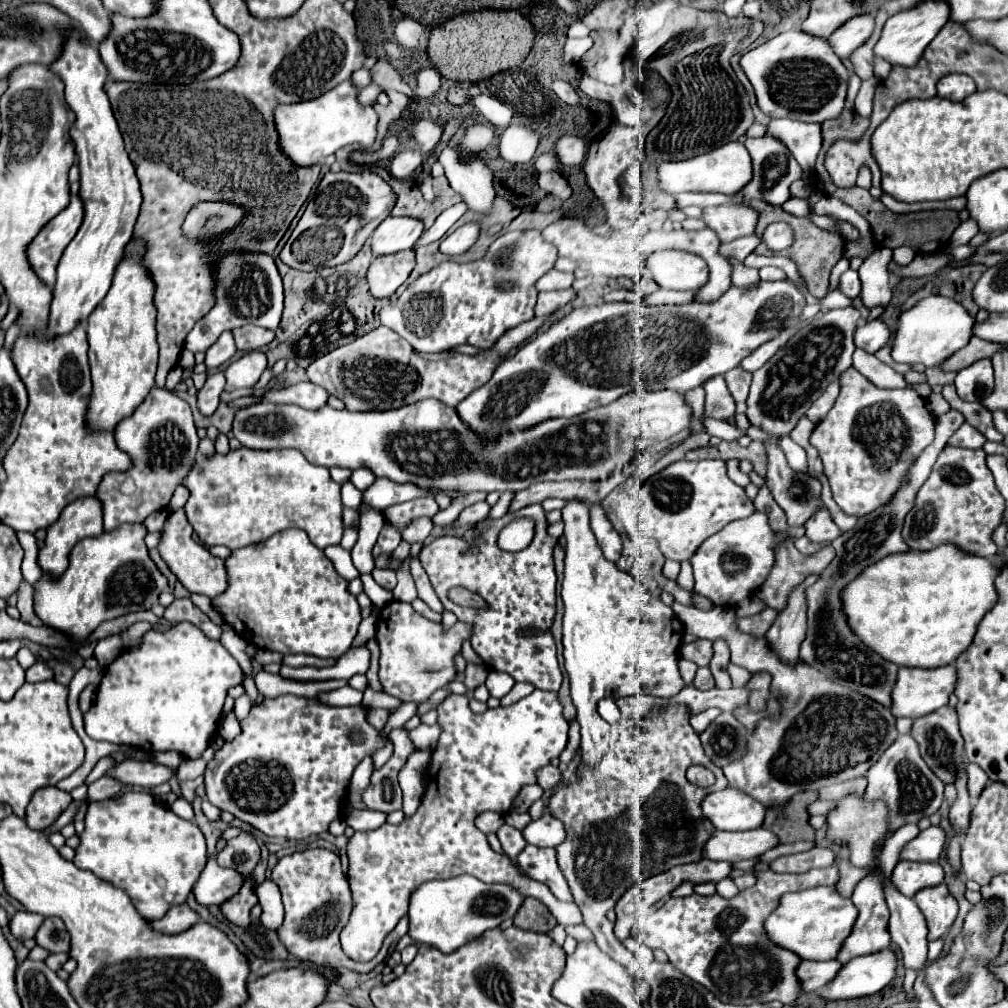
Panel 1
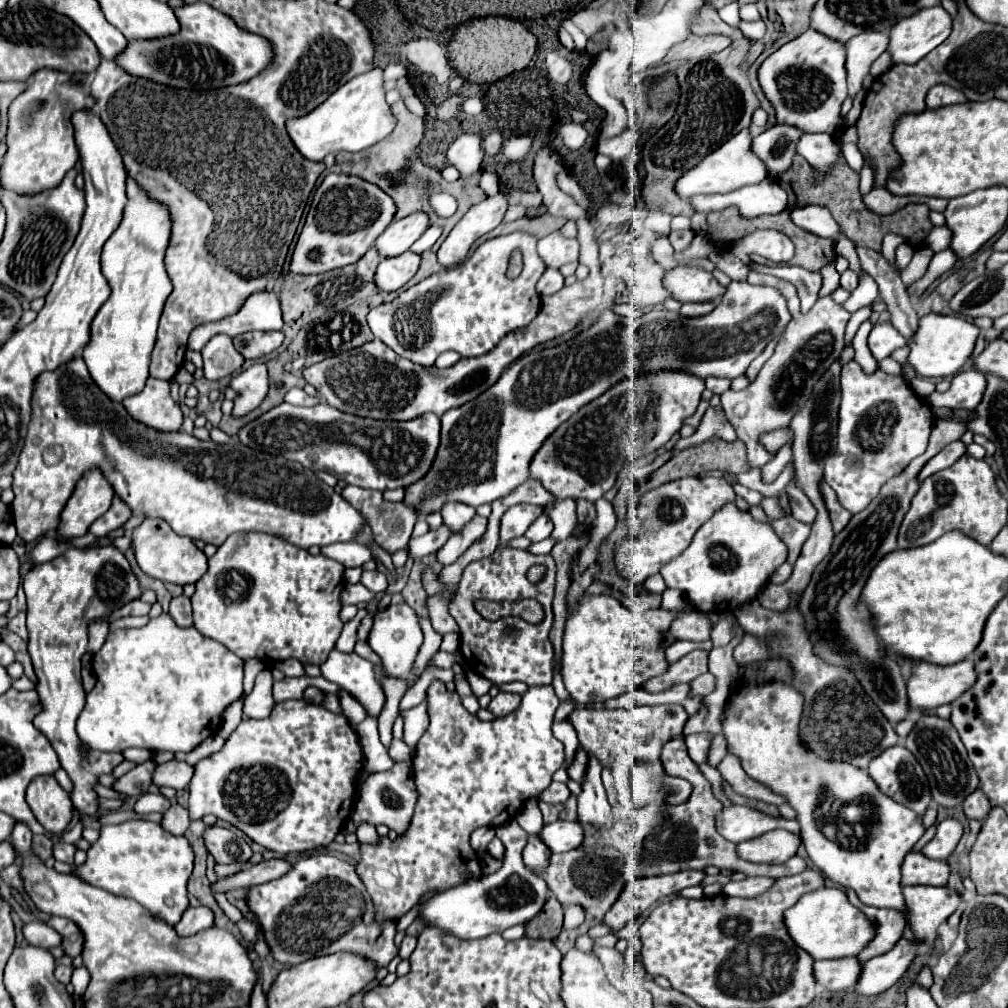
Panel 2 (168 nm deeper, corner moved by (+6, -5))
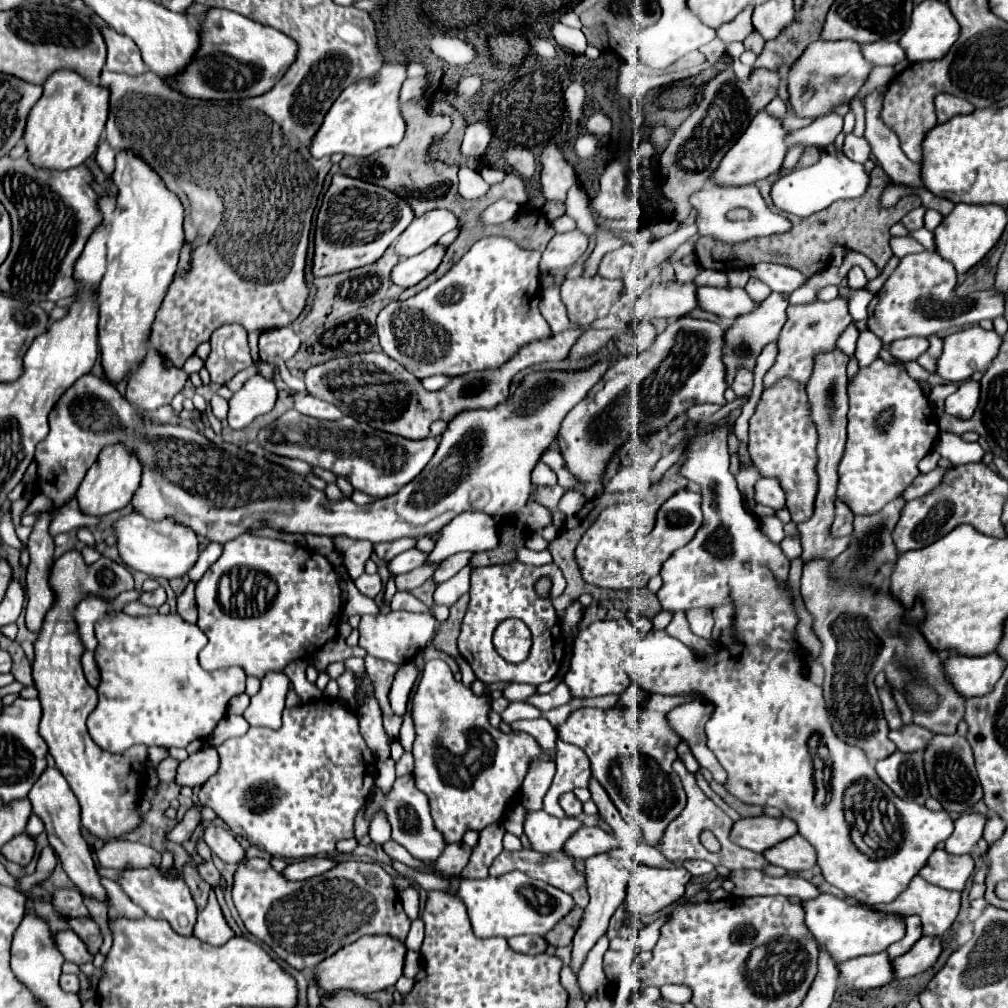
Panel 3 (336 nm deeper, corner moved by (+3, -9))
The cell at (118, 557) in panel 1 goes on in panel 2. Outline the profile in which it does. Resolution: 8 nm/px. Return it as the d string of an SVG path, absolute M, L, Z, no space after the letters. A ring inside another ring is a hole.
M111 544L87 552L71 548L51 562L35 564L25 574L23 588L27 598L28 652L37 674L35 690L43 706L33 724L47 736L59 756L61 768L73 782L71 800L77 814L95 816L99 812L99 796L95 792L99 774L111 774L125 758L123 754L87 748L75 732L75 720L85 706L81 656L87 650L87 626L95 618L109 616L129 600L139 598L141 588L125 556Z

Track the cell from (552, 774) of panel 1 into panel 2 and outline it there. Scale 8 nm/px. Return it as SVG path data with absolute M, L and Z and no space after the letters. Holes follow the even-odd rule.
M551 782L551 786L549 786L545 792L541 792L539 798L545 800L547 804L563 804L563 802L567 802L569 796L571 796L571 792L569 792L567 784Z

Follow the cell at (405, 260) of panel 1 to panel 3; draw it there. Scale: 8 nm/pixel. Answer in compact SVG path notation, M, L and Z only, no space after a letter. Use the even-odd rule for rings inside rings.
M434 244L412 258L402 258L392 270L392 276L390 276L392 282L400 288L410 288L410 286L418 284L420 280L424 280L430 272L434 272L438 268L444 252L446 252L444 246Z

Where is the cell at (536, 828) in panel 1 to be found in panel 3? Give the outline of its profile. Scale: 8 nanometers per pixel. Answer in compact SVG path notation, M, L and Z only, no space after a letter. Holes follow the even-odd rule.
M582 826L582 828L578 828L578 830L566 840L566 844L564 844L562 850L564 850L566 854L574 856L574 858L586 860L586 858L592 856L592 854L608 852L608 850L612 850L612 848L616 848L616 846L618 846L618 842L616 842L610 834L606 834L604 830Z

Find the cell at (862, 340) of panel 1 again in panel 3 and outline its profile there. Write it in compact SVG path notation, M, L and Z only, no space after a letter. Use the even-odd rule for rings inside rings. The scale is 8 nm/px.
M902 338L902 340L890 342L886 348L896 360L910 362L910 360L916 360L916 356L920 356L928 348L928 340L926 338Z

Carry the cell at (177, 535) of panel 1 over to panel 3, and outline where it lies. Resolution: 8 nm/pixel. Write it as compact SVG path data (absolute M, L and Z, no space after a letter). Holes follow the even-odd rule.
M132 512L116 522L118 532L118 552L120 558L134 570L148 574L150 578L178 578L188 574L188 570L198 560L198 538L192 530L172 524L170 520L164 522L150 522L140 514Z

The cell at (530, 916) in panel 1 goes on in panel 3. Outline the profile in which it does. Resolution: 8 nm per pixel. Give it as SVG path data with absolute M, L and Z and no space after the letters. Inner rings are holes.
M574 906L568 916L564 916L546 936L546 944L548 946L568 946L572 942L572 936L574 936L574 930L576 930L576 924L580 922L582 918L582 908Z

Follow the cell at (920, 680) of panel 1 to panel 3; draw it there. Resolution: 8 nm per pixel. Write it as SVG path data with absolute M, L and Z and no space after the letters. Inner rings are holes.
M992 652L992 656L946 656L942 658L944 676L954 686L954 690L964 696L984 696L988 694L996 680L1002 676L1004 660Z

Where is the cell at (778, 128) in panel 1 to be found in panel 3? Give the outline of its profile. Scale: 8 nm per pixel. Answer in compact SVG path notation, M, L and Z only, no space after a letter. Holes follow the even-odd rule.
M834 144L820 148L820 160L808 168L798 168L786 174L782 180L778 180L772 186L772 200L776 208L796 214L796 216L810 216L814 212L820 212L828 208L832 202L842 198L858 198L868 188L868 172L862 164L856 164L848 160ZM774 186L780 192L780 196L774 196Z

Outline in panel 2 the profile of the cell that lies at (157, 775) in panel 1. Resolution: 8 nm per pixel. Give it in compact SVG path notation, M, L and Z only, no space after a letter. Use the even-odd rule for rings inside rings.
M171 760L167 764L159 764L155 774L153 774L153 784L157 786L171 786L175 790L183 790L191 778L193 778L195 768L189 766L187 762Z

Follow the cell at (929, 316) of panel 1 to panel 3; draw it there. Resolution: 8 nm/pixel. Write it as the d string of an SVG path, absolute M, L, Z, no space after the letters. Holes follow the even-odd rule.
M972 326L944 338L944 348L936 360L936 374L948 382L964 382L974 372L984 372L998 354L1002 338L994 330Z

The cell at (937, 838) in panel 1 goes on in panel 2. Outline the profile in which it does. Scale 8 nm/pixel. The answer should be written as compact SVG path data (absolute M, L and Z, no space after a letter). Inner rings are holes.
M945 818L937 826L935 838L923 848L923 854L935 860L947 860L963 836L963 826L955 818Z

